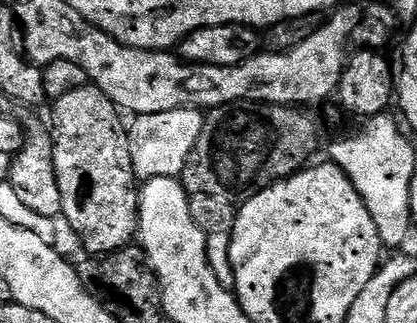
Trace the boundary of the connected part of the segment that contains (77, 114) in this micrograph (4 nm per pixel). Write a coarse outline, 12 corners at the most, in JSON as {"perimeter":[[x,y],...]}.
{"perimeter":[[92,84],[52,103],[61,214],[93,256],[137,238],[122,111]]}

